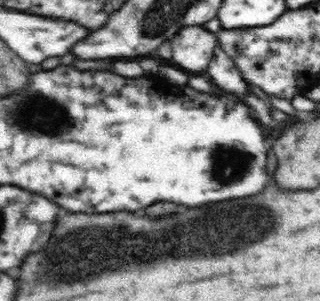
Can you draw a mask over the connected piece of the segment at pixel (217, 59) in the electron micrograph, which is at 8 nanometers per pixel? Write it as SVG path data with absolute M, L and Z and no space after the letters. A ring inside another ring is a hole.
M220 43L214 48L214 54L210 59L210 66L205 70L206 74L212 78L217 90L222 88L224 94L232 94L236 100L242 102L245 95L251 94L256 90L248 84L241 72L237 70L234 61L220 48Z

